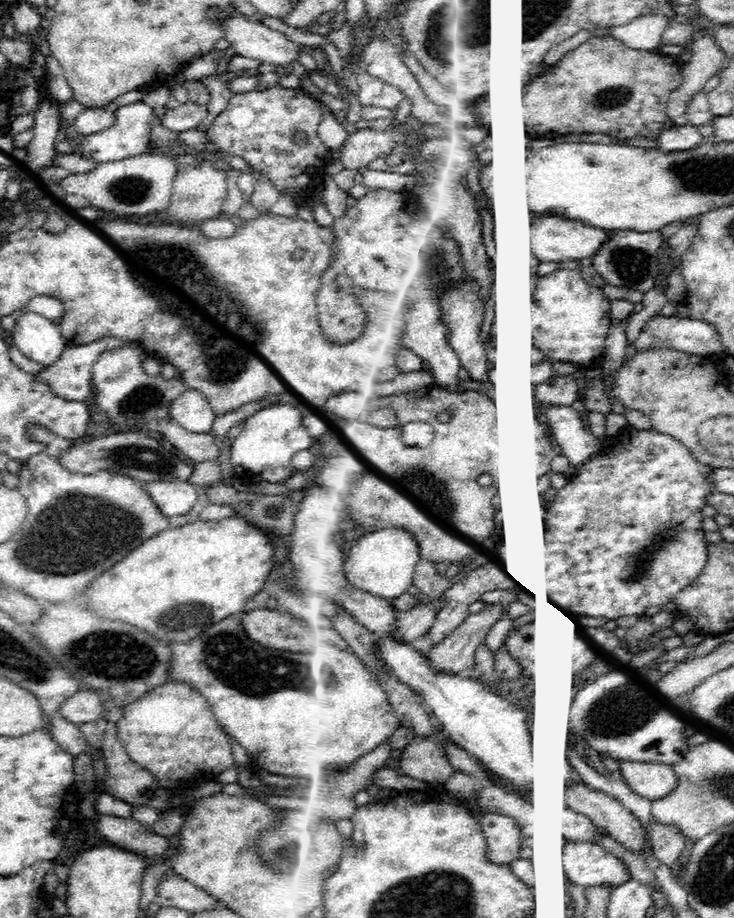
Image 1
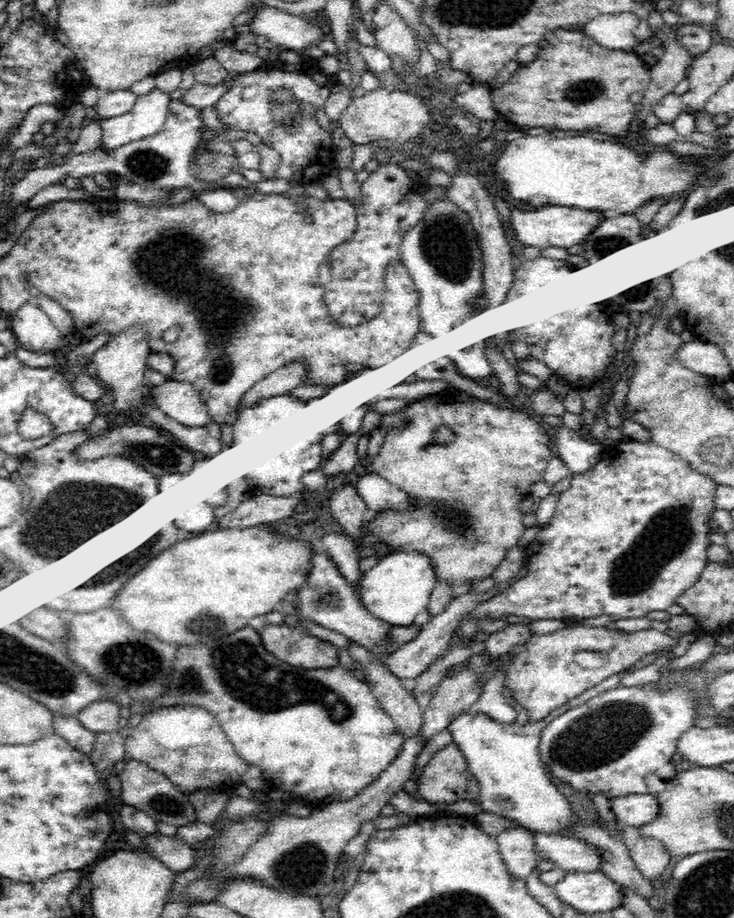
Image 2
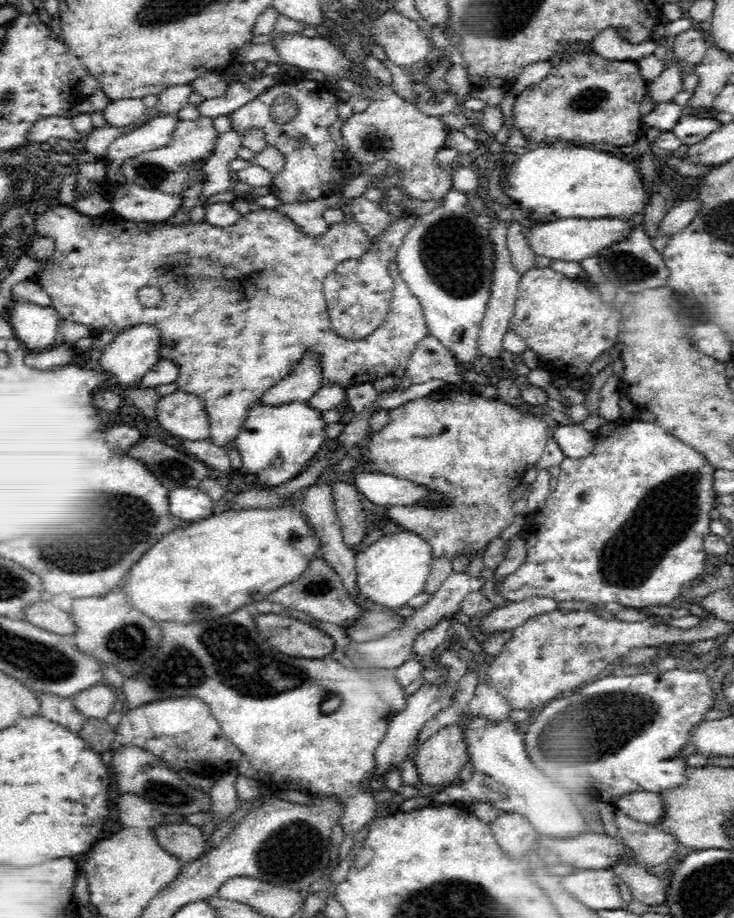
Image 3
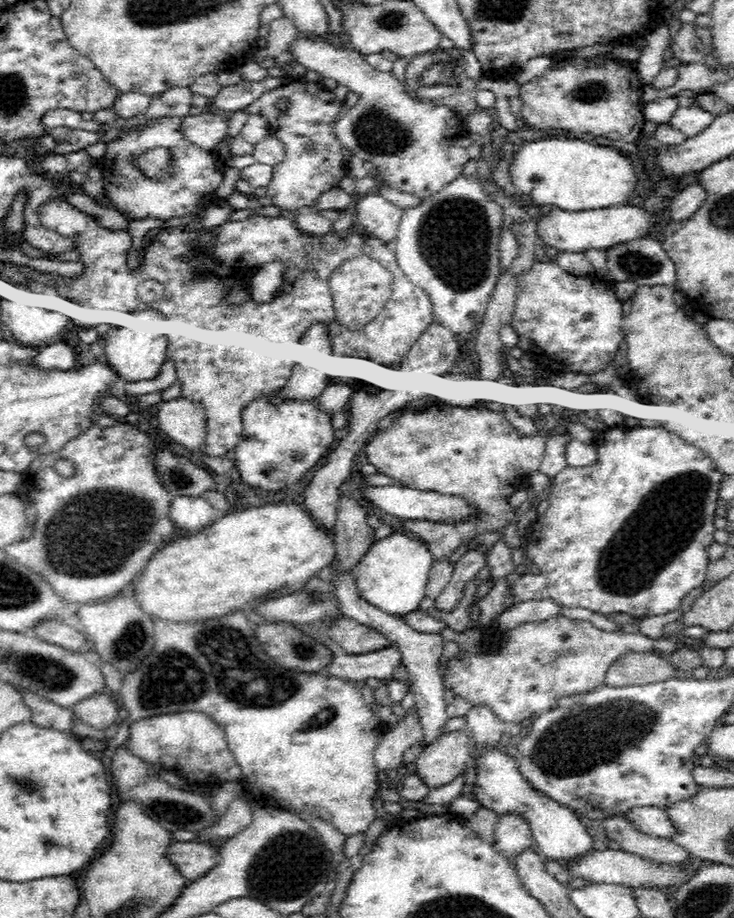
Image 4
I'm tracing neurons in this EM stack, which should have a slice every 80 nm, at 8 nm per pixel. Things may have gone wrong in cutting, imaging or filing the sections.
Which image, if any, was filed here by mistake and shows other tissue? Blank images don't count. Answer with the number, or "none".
none

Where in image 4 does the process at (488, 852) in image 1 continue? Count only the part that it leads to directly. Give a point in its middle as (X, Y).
(512, 836)

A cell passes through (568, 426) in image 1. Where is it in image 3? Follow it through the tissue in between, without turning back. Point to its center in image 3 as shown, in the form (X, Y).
(576, 443)

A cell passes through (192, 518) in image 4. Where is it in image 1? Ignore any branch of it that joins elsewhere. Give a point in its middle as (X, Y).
(175, 499)

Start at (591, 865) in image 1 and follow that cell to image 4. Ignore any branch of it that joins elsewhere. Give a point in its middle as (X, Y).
(606, 905)

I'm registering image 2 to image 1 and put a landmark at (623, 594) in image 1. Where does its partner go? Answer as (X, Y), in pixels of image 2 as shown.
(619, 597)

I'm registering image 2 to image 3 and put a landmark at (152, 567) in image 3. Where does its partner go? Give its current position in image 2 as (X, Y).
(159, 580)

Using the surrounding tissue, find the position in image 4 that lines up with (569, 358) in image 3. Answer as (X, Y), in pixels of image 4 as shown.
(570, 352)

